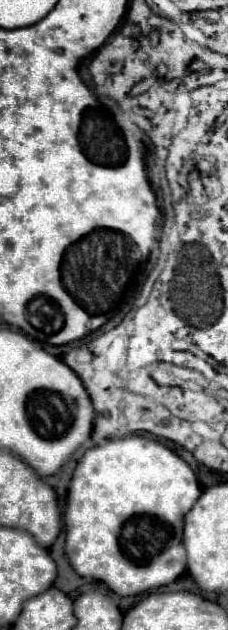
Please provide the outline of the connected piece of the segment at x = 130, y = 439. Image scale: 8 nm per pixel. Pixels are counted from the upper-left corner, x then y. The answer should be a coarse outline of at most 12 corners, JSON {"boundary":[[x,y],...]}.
{"boundary":[[147,436],[75,466],[65,554],[121,598],[185,572],[189,464]]}

